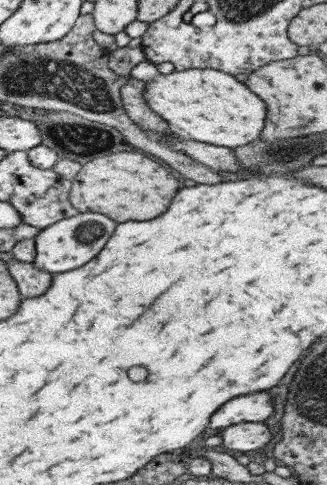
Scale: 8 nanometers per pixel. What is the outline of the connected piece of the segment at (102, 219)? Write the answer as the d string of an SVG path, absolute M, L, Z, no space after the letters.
M79 212L66 219L61 219L41 229L36 235L36 257L33 259L32 265L52 275L78 269L98 255L98 251L106 245L108 237L112 235L114 227L116 227L116 223L100 213Z

